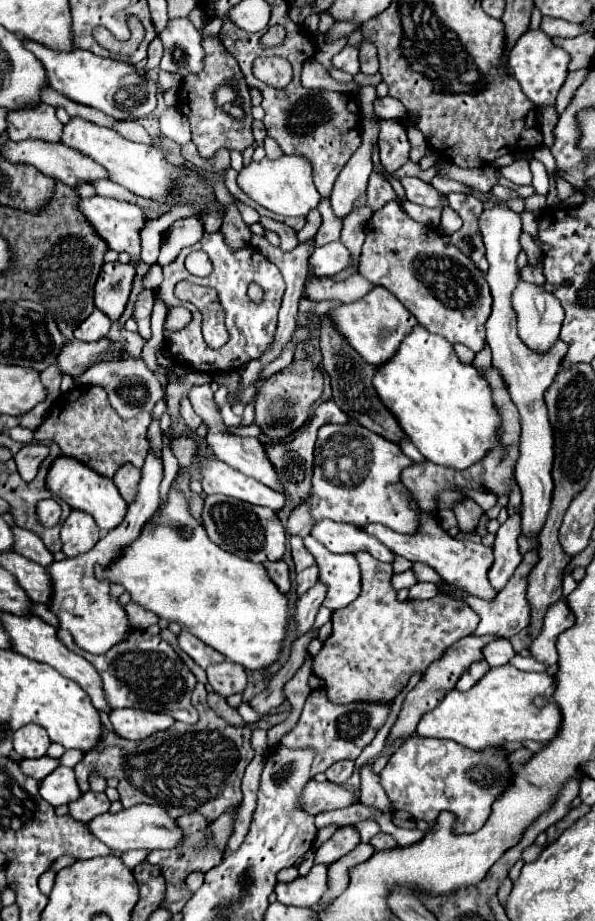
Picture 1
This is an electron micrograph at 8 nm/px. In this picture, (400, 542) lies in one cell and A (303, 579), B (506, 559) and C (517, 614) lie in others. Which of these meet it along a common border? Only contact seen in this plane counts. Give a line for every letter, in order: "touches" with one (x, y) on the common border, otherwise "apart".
A: apart
B: touches (488, 571)
C: touches (481, 597)

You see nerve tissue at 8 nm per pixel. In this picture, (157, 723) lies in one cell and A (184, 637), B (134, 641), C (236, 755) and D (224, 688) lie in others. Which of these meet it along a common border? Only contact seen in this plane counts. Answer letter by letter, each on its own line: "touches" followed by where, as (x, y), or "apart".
A: apart
B: touches (145, 710)
C: touches (143, 738)
D: apart

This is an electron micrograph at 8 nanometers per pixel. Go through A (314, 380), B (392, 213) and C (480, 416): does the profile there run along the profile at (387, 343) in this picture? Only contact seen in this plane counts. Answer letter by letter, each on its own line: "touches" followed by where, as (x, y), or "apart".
A: apart
B: touches (398, 300)
C: touches (398, 346)

